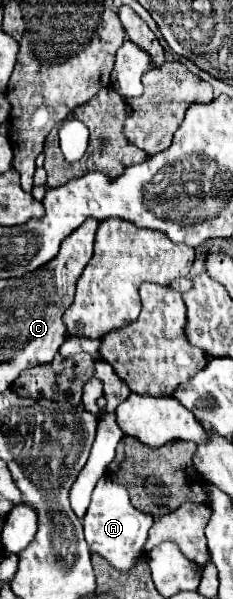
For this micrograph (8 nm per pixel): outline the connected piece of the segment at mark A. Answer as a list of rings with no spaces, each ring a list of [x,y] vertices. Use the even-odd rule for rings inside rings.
[[[109,475],[101,477],[95,491],[91,505],[87,509],[87,515],[83,517],[83,529],[85,529],[85,541],[91,551],[105,557],[115,569],[127,571],[135,567],[135,561],[143,553],[143,545],[147,541],[147,533],[153,525],[153,515],[143,513],[135,509],[129,501],[129,493],[123,485],[115,483]]]

